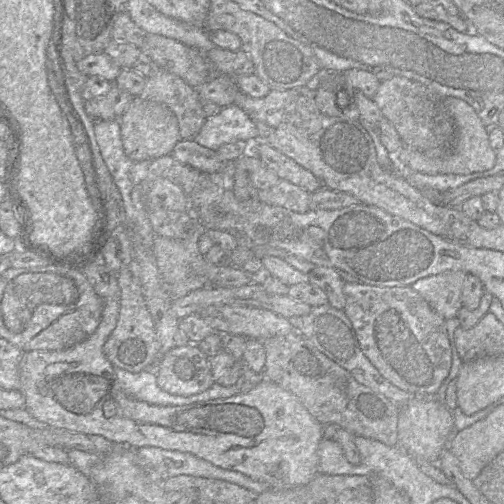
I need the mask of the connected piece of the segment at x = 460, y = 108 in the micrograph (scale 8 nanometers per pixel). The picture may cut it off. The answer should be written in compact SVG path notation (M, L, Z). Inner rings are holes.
M447 97L442 99L442 102L449 110L456 126L456 138L452 151L441 158L430 158L403 144L403 148L399 152L399 159L404 166L403 172L427 175L468 175L491 169L495 165L496 152L490 146L489 131L477 112L467 102L459 98Z

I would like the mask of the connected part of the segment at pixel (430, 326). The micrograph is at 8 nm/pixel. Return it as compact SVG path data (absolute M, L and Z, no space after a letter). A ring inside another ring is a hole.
M346 282L344 312L355 330L360 349L378 372L391 384L413 396L435 396L448 376L453 359L453 346L442 319L411 287L380 288Z

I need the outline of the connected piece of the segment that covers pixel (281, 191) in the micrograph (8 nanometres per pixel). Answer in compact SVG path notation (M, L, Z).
M280 180L275 186L259 191L259 198L262 203L296 213L306 213L310 210L311 193L286 180Z

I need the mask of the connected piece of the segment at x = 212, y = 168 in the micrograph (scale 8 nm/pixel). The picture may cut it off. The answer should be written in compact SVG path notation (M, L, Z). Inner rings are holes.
M180 140L171 155L180 163L204 174L216 174L223 165L215 150L203 147L194 140Z

